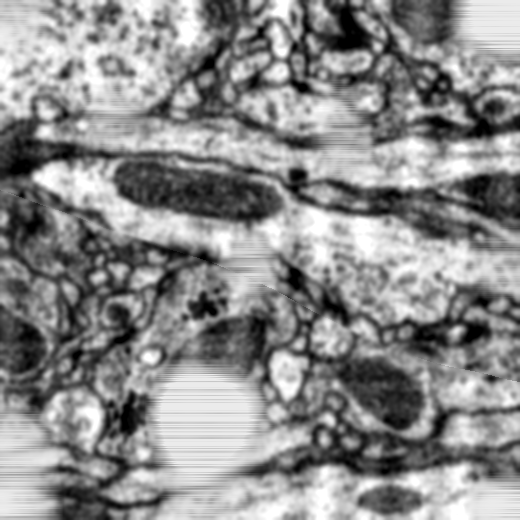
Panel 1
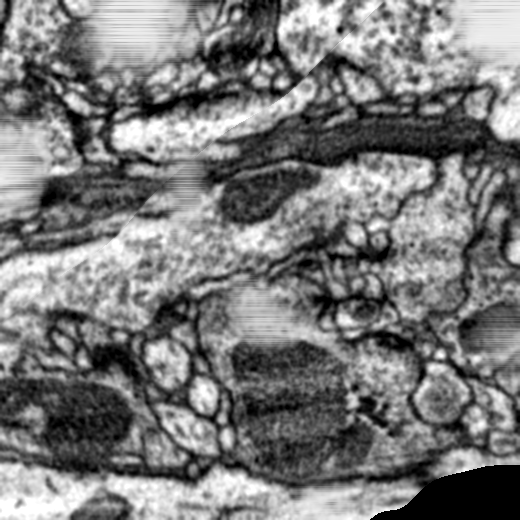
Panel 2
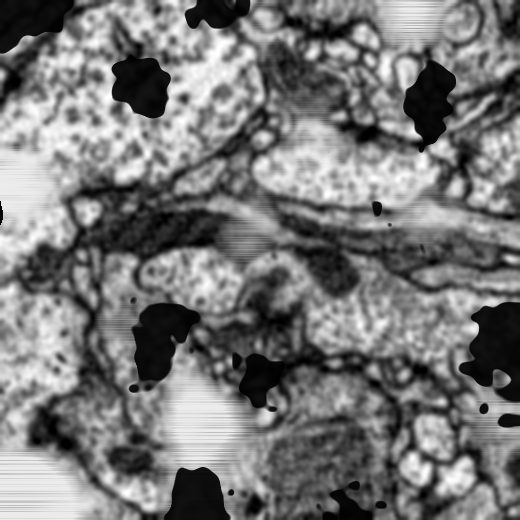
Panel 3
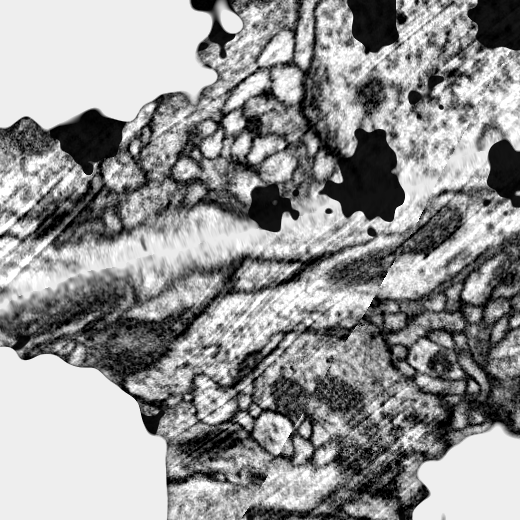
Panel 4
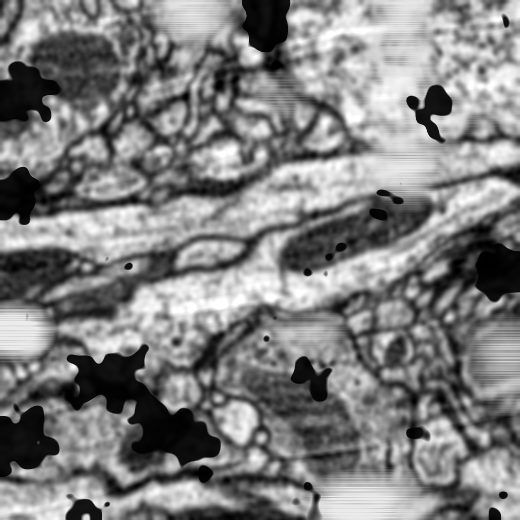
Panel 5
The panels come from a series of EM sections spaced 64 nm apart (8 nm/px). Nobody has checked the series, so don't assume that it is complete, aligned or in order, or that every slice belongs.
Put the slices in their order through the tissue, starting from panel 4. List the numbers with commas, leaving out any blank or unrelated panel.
4, 5, 1, 2, 3

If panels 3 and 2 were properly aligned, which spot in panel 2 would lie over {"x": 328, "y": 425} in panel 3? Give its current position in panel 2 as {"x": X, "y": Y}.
{"x": 274, "y": 345}

